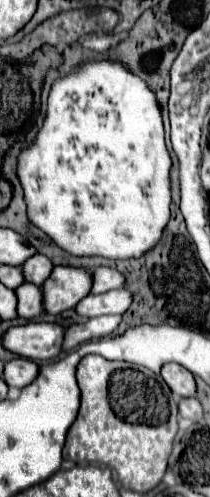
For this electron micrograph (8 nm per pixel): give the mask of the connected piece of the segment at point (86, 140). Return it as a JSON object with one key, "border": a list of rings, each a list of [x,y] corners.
{"border":[[[98,60],[98,62],[82,62],[82,64],[74,66],[70,74],[56,78],[52,82],[42,128],[38,130],[34,142],[28,148],[20,150],[16,174],[20,178],[22,190],[24,190],[28,220],[36,228],[46,232],[46,236],[54,244],[58,244],[64,252],[68,252],[72,256],[100,256],[100,258],[108,258],[108,260],[130,260],[130,258],[138,258],[138,256],[144,256],[146,252],[150,252],[150,248],[154,248],[158,244],[166,224],[170,222],[170,204],[172,204],[170,168],[172,168],[172,158],[170,158],[166,142],[164,142],[162,112],[160,112],[160,104],[156,100],[154,90],[140,76],[130,72],[130,68],[124,62],[120,62],[120,60]]]}

